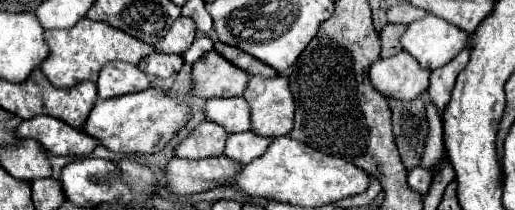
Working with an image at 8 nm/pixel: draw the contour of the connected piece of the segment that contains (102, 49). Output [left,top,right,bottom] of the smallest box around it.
[41,18,155,88]

